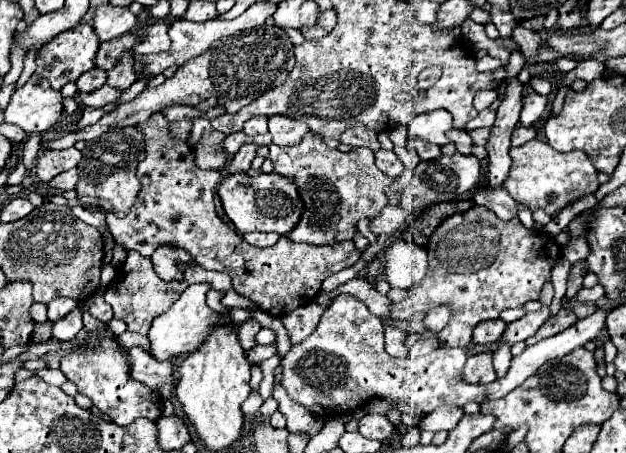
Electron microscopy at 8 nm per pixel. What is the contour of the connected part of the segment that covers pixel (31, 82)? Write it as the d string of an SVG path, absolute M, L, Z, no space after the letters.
M33 74L11 96L9 106L5 108L5 122L23 128L27 134L43 134L61 120L61 100L61 92L53 90L45 78Z

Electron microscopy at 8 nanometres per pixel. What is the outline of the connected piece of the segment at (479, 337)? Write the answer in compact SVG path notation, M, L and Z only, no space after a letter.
M493 320L493 322L481 322L473 330L473 342L477 344L493 344L501 338L501 332L505 330L503 320Z

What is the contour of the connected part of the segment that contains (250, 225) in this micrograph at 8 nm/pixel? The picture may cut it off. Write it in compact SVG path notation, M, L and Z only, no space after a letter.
M277 172L271 174L259 174L259 176L247 176L247 174L229 174L221 180L217 194L221 198L223 210L229 216L229 220L235 224L237 232L275 232L275 234L289 234L301 214L303 214L303 200L297 192L297 184L293 178L281 176Z

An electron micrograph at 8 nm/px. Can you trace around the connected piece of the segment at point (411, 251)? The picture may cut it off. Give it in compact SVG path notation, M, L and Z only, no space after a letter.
M395 238L383 252L383 268L389 286L407 290L427 274L427 252L409 240Z

